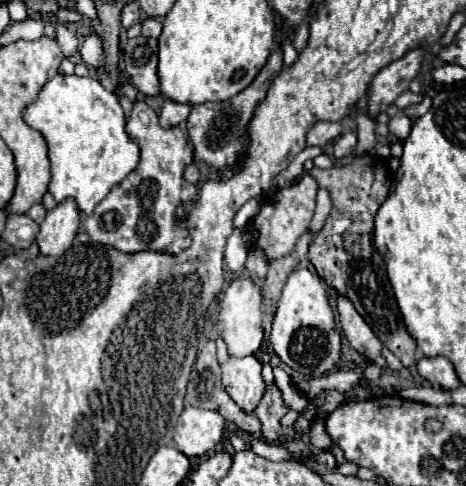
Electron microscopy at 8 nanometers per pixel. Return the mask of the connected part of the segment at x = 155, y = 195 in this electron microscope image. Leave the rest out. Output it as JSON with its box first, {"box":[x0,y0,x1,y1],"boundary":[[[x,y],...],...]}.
{"box":[84,100,198,254],"boundary":[[[142,100],[134,102],[126,132],[140,146],[140,164],[94,208],[84,220],[84,230],[94,242],[114,246],[124,254],[144,250],[180,254],[190,246],[190,230],[180,226],[176,210],[180,204],[188,208],[198,204],[198,186],[184,178],[184,168],[194,160],[192,146],[178,126],[162,128],[158,114]]]}

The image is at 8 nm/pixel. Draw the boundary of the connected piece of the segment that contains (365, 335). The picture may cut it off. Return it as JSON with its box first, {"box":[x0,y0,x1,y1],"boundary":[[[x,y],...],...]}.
{"box":[338,296,386,368],"boundary":[[[344,296],[338,298],[338,314],[340,314],[342,332],[348,338],[350,346],[372,364],[378,364],[380,368],[384,368],[386,360],[382,356],[382,342],[376,338],[370,326],[362,320],[362,316],[356,312],[352,302]]]}

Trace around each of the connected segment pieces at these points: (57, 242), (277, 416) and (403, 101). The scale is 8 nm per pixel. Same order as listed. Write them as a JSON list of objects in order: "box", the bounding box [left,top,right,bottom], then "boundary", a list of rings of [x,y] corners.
[{"box":[36,198,80,256],"boundary":[[[72,198],[60,202],[46,214],[44,222],[40,224],[40,232],[36,236],[40,254],[44,256],[64,254],[72,246],[78,226],[80,226],[80,212],[76,202]]]},{"box":[254,382,290,442],"boundary":[[[272,382],[266,386],[266,392],[262,396],[262,400],[258,402],[254,414],[258,416],[258,420],[262,422],[262,434],[276,442],[278,440],[278,432],[280,432],[280,420],[284,418],[284,414],[288,412],[290,408],[286,406],[284,398],[282,398],[282,392],[280,388]]]},{"box":[396,90,422,110],"boundary":[[[410,90],[402,92],[402,94],[396,98],[396,106],[398,106],[400,110],[404,110],[404,108],[408,108],[408,106],[412,106],[412,104],[418,104],[418,102],[422,102],[422,96],[420,96],[420,94],[414,94],[414,92],[410,92]]]}]

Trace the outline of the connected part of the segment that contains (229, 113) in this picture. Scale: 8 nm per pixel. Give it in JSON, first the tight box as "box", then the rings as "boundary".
{"box":[186,46,282,180],"boundary":[[[278,46],[266,66],[260,70],[260,74],[254,78],[254,82],[238,92],[236,96],[224,100],[224,102],[204,102],[204,104],[196,104],[192,106],[192,112],[186,120],[188,126],[188,136],[190,142],[194,144],[194,158],[204,162],[210,170],[218,172],[218,176],[222,180],[232,178],[234,174],[238,174],[238,170],[242,170],[242,162],[248,154],[248,142],[250,142],[250,134],[248,134],[248,126],[250,120],[254,118],[254,110],[258,106],[258,102],[262,102],[266,98],[266,92],[270,88],[270,82],[280,74],[282,70],[282,48]]]}

